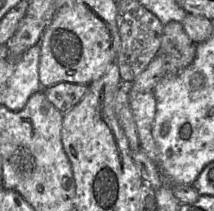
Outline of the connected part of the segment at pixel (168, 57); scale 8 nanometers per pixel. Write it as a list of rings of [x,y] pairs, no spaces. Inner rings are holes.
[[[171,21],[163,26],[157,55],[163,60],[164,76],[181,73],[194,60],[196,44],[185,33],[182,23]]]

